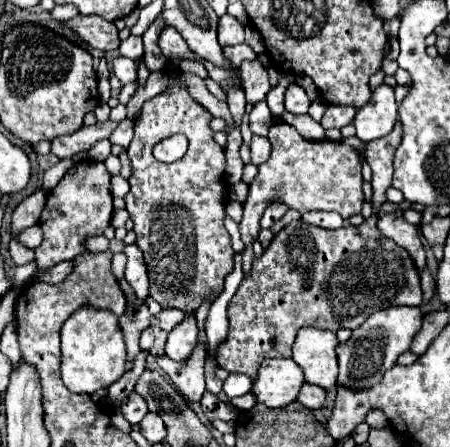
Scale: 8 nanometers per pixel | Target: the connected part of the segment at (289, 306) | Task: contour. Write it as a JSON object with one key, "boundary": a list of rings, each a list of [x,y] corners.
{"boundary":[[[396,122],[394,130],[388,136],[366,144],[364,156],[374,174],[372,176],[374,212],[370,220],[364,220],[360,226],[344,226],[336,230],[318,228],[300,220],[290,222],[284,230],[280,230],[274,236],[272,244],[264,250],[264,254],[254,260],[252,272],[242,280],[238,292],[230,300],[228,306],[230,332],[216,352],[218,366],[222,366],[228,372],[246,374],[248,378],[256,380],[262,360],[290,358],[296,332],[304,326],[314,326],[318,330],[332,330],[332,332],[338,332],[340,328],[356,330],[376,310],[384,310],[390,306],[420,306],[422,288],[412,258],[400,246],[392,244],[392,240],[380,236],[380,230],[376,228],[376,210],[382,202],[386,202],[384,192],[392,182],[392,160],[396,148],[400,146],[400,140],[402,140],[402,124]]]}

